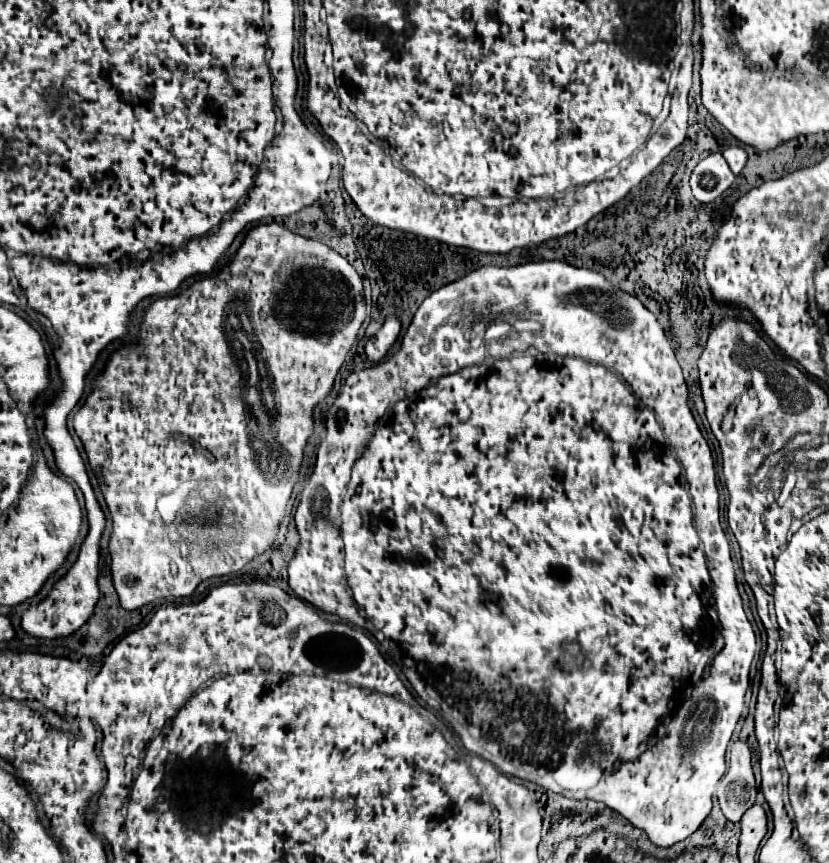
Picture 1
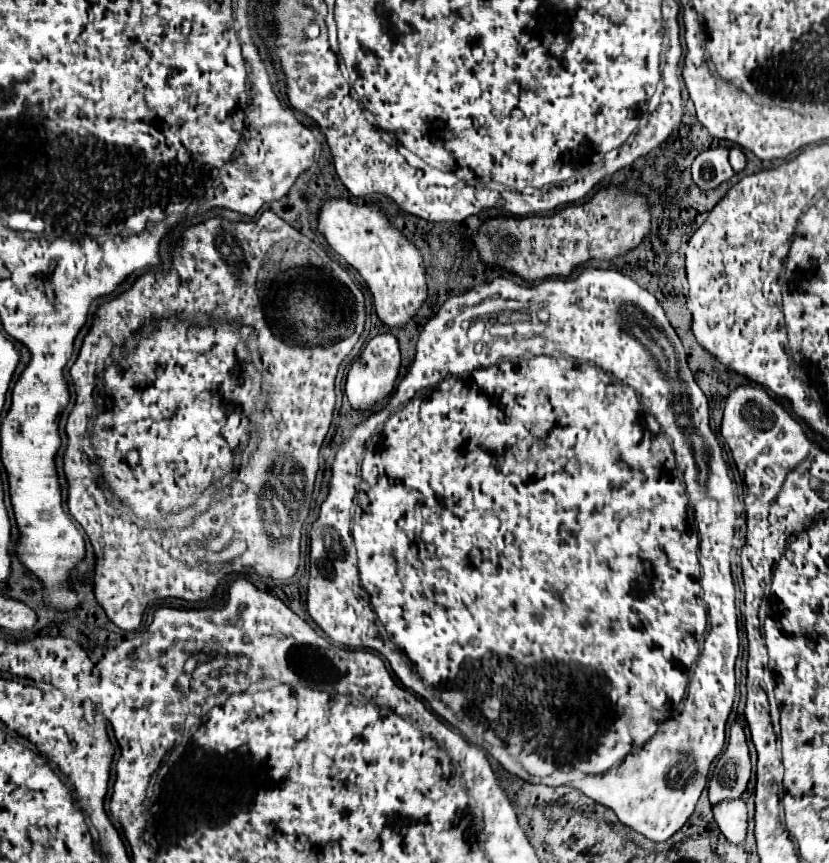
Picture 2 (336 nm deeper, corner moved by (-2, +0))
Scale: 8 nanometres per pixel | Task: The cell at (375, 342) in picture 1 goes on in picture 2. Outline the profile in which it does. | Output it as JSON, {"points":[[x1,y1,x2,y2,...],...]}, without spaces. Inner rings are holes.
{"points":[[382,333,370,339,362,355,350,365,348,379,346,379,346,397,354,409,370,409,374,403,384,401,392,389,394,381,398,377,400,369,400,349,398,349,398,339,392,333]]}

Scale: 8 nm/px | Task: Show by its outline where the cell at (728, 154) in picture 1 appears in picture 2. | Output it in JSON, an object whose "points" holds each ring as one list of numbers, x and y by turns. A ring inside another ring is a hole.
{"points":[[732,147,730,149,730,165,732,165,732,169,736,173,740,173,746,167,746,157,744,157,742,149,738,149,738,147]]}

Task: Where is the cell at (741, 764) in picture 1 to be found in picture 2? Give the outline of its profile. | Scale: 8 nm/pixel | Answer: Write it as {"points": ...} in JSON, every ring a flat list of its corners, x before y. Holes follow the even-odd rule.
{"points":[[734,723,730,727,730,743,720,755,720,759,714,761,712,775,708,781,710,791,710,803,716,805,720,801,732,801,740,799,746,791,750,779,750,753,746,745,744,729]]}

